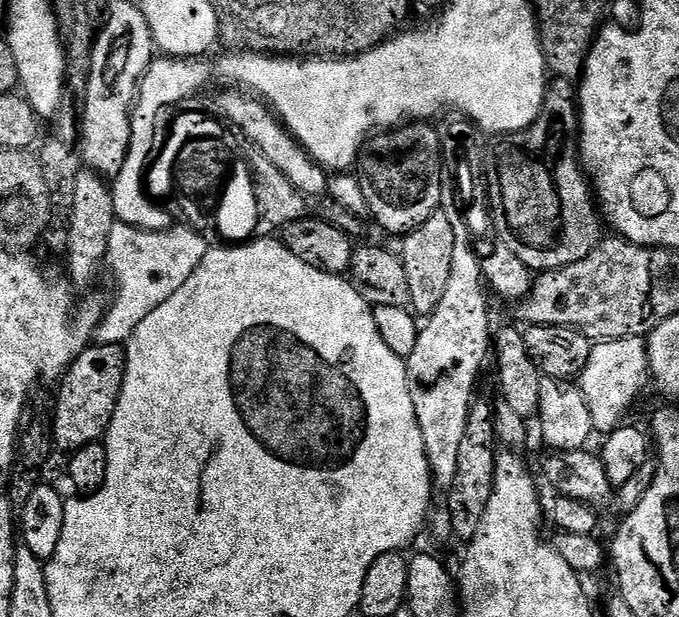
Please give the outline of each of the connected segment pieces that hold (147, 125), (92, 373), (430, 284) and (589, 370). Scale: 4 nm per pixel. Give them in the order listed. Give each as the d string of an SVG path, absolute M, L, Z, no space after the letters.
M156 58L148 67L148 73L140 83L136 102L132 105L132 137L128 147L128 157L122 170L110 184L117 221L150 231L162 231L169 227L170 220L166 213L160 212L161 205L153 202L146 194L140 193L141 154L143 150L151 147L152 135L156 132L154 128L156 108L160 108L160 104L168 104L168 100L180 100L180 96L195 97L195 92L202 91L211 82L212 68L208 64L203 64L204 62L200 58Z
M93 343L68 368L59 381L56 414L51 417L52 439L61 453L71 454L82 446L103 441L122 394L125 374L126 352L119 344Z
M441 210L426 218L422 226L403 237L402 244L404 249L399 249L398 255L406 270L406 282L410 285L408 304L417 317L427 318L446 294L446 282L450 282L454 262L454 226L450 226L447 211Z
M643 337L599 341L593 345L586 370L578 378L578 387L585 396L595 431L607 434L623 423L623 416L629 410L648 382L648 345Z

